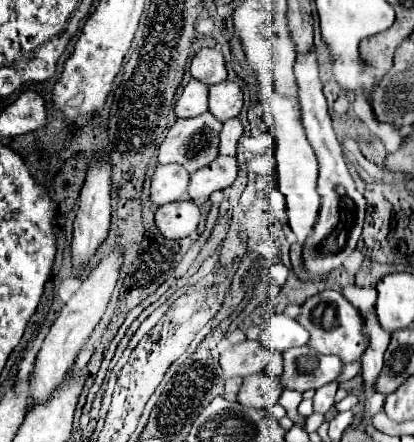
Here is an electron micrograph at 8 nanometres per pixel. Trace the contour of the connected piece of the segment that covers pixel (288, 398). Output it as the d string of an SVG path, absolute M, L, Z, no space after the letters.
M283 391L281 393L281 399L279 399L279 403L287 409L287 417L289 419L293 419L293 423L299 423L301 421L301 415L297 413L297 405L301 403L301 393L295 393L295 391Z

